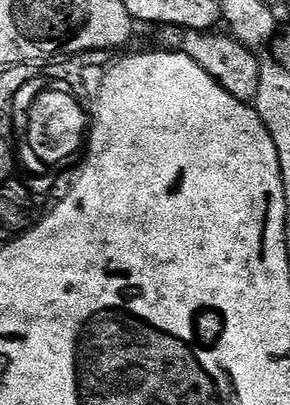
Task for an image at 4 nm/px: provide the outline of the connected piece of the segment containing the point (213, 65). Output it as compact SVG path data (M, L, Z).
M166 24L159 29L159 32L161 49L181 52L186 54L186 58L194 58L194 62L198 62L198 66L202 66L202 70L206 70L206 74L210 74L210 78L214 78L214 82L218 82L218 86L226 90L226 94L245 102L255 101L260 85L262 60L252 53L255 51L249 45L243 44L231 34L215 36L217 33L212 30L199 32Z

